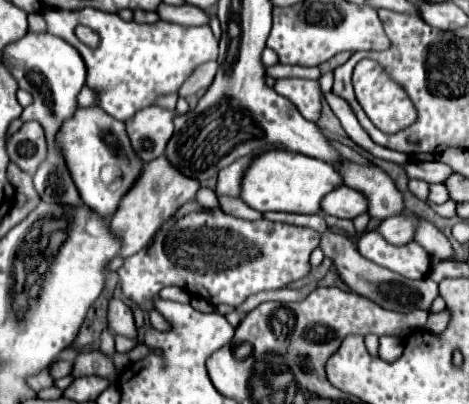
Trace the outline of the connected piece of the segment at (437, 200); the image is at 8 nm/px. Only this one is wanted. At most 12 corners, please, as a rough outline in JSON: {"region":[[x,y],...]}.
{"region":[[430,184],[430,202],[444,204],[450,200],[444,184]]}

